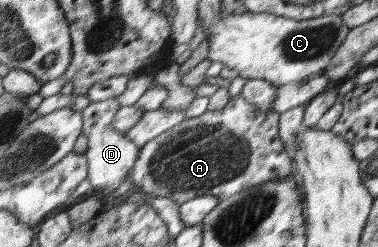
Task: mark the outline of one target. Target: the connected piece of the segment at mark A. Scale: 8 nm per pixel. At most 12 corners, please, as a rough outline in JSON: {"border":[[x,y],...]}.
{"border":[[240,95],[152,139],[128,181],[181,204],[295,174]]}

